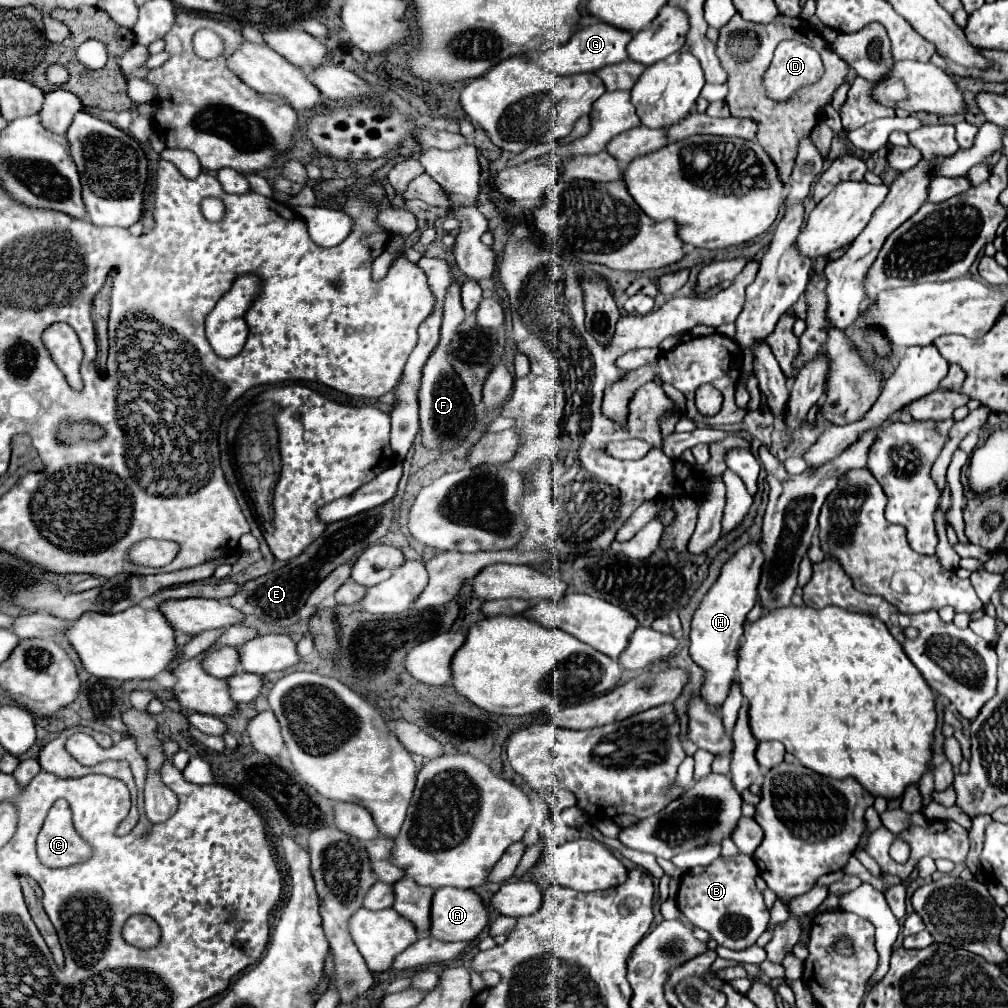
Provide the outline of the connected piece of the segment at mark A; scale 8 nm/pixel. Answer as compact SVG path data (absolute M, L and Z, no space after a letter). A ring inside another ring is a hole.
M438 888L432 898L430 908L430 930L428 934L442 942L472 942L488 924L488 910L482 904L482 898L472 890L460 888Z

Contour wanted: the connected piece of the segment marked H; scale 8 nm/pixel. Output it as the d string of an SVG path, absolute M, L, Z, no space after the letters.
M750 542L742 546L722 566L718 580L704 596L700 608L694 612L692 632L690 632L690 658L704 670L700 694L708 706L720 708L728 698L732 684L736 682L736 664L738 664L736 650L740 646L742 624L746 620L746 614L756 604L756 588L760 582L762 564L764 564L764 554L760 550L760 542Z

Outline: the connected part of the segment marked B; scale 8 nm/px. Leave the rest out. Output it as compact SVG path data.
M738 854L732 858L716 858L708 866L696 866L680 876L678 910L698 928L706 930L720 946L744 950L754 946L758 936L766 930L770 914L764 898L756 888L758 868L750 856Z

